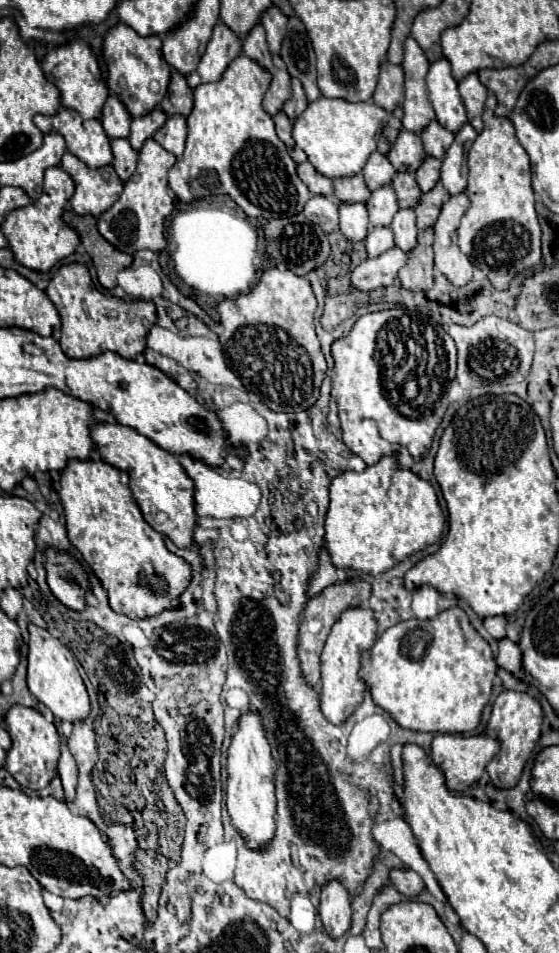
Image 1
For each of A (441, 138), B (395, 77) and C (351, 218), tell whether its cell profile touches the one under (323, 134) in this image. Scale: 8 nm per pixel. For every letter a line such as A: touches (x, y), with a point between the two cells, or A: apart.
A: apart
B: touches (381, 106)
C: apart

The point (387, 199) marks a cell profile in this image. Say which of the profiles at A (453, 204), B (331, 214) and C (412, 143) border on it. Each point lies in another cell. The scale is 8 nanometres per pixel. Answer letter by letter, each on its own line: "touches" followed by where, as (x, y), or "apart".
A: apart
B: apart
C: apart

